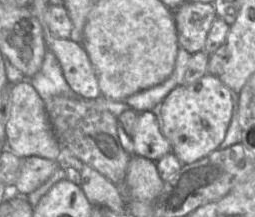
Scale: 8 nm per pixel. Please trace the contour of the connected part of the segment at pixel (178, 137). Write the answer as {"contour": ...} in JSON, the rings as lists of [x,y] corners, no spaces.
{"contour":[[[206,73],[189,85],[176,86],[158,107],[151,110],[171,145],[171,153],[182,164],[195,162],[218,149],[230,124],[233,94],[237,93],[233,93],[217,76]]]}

